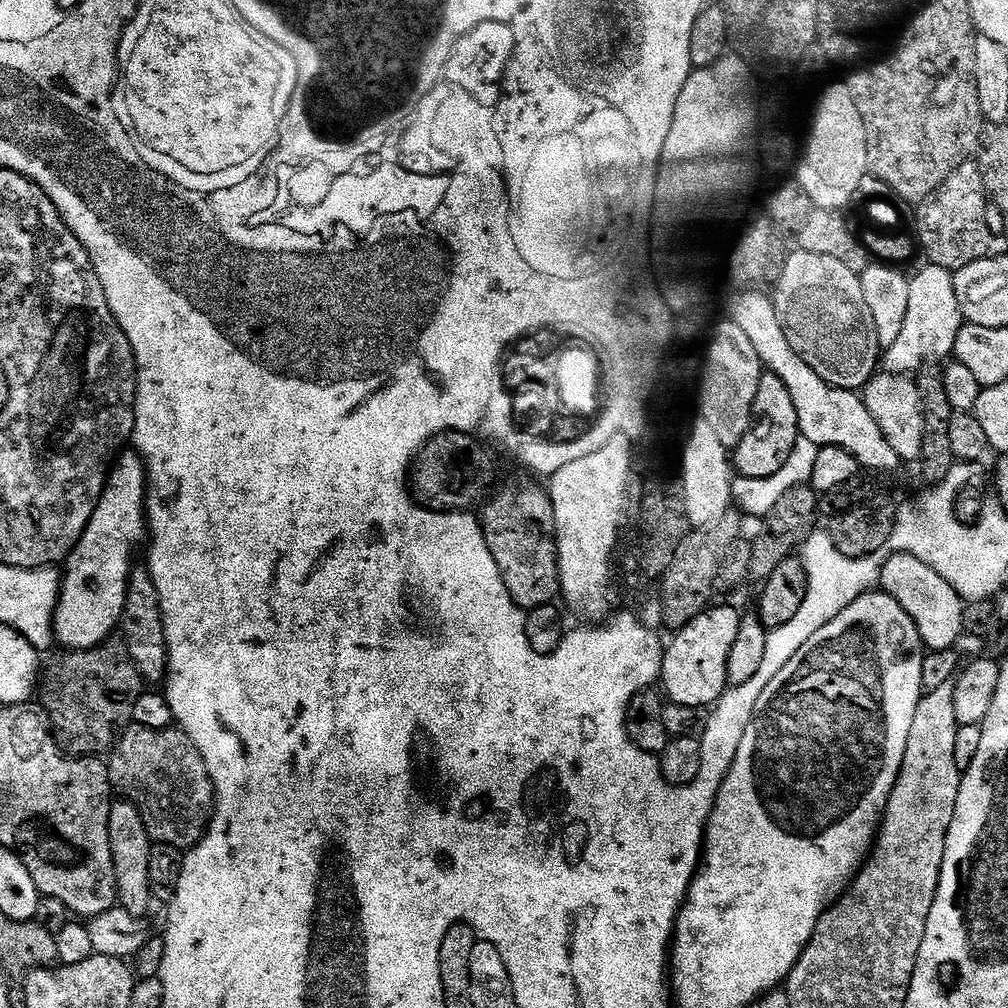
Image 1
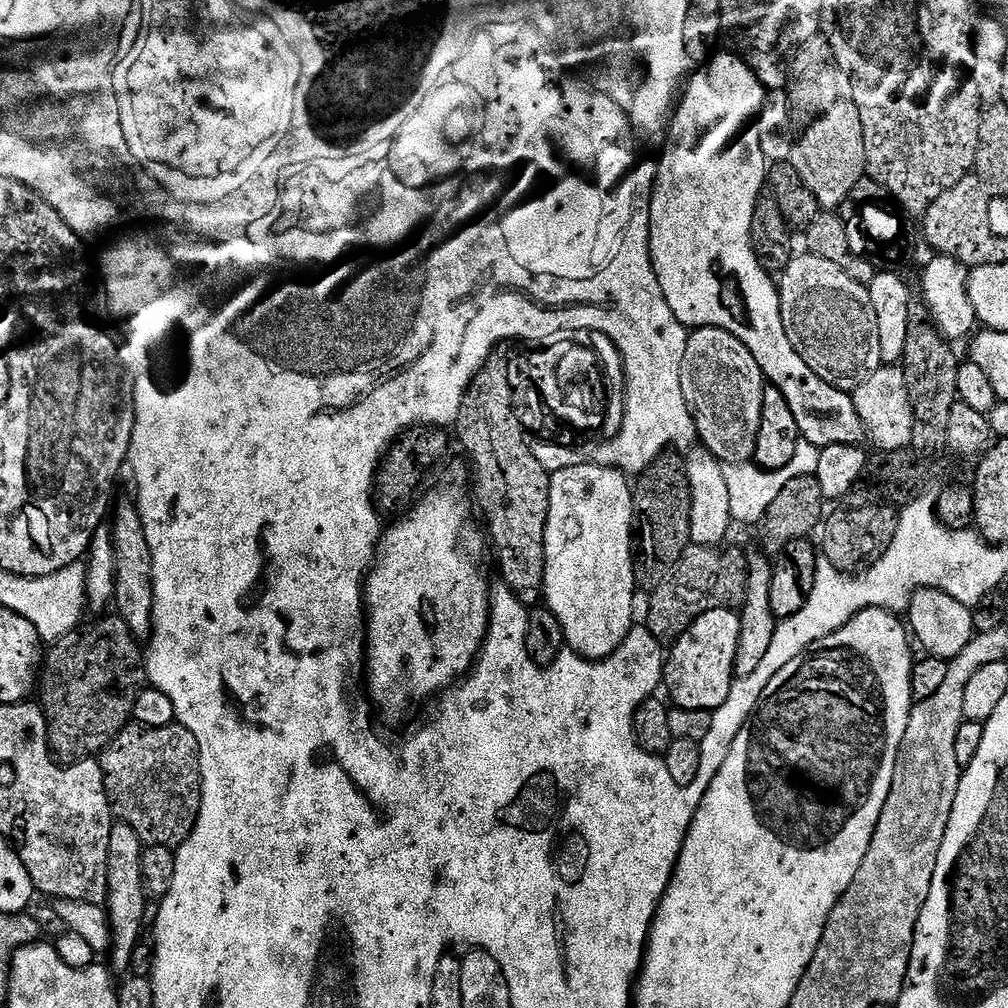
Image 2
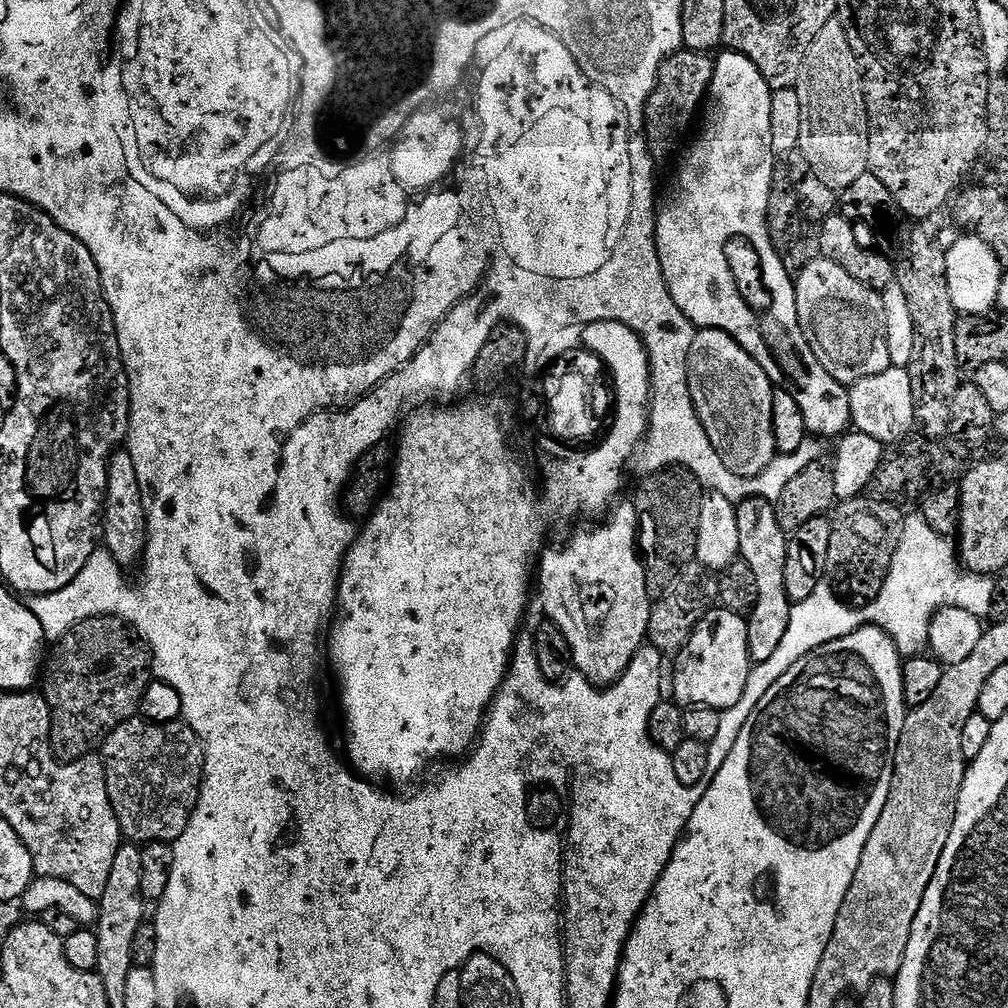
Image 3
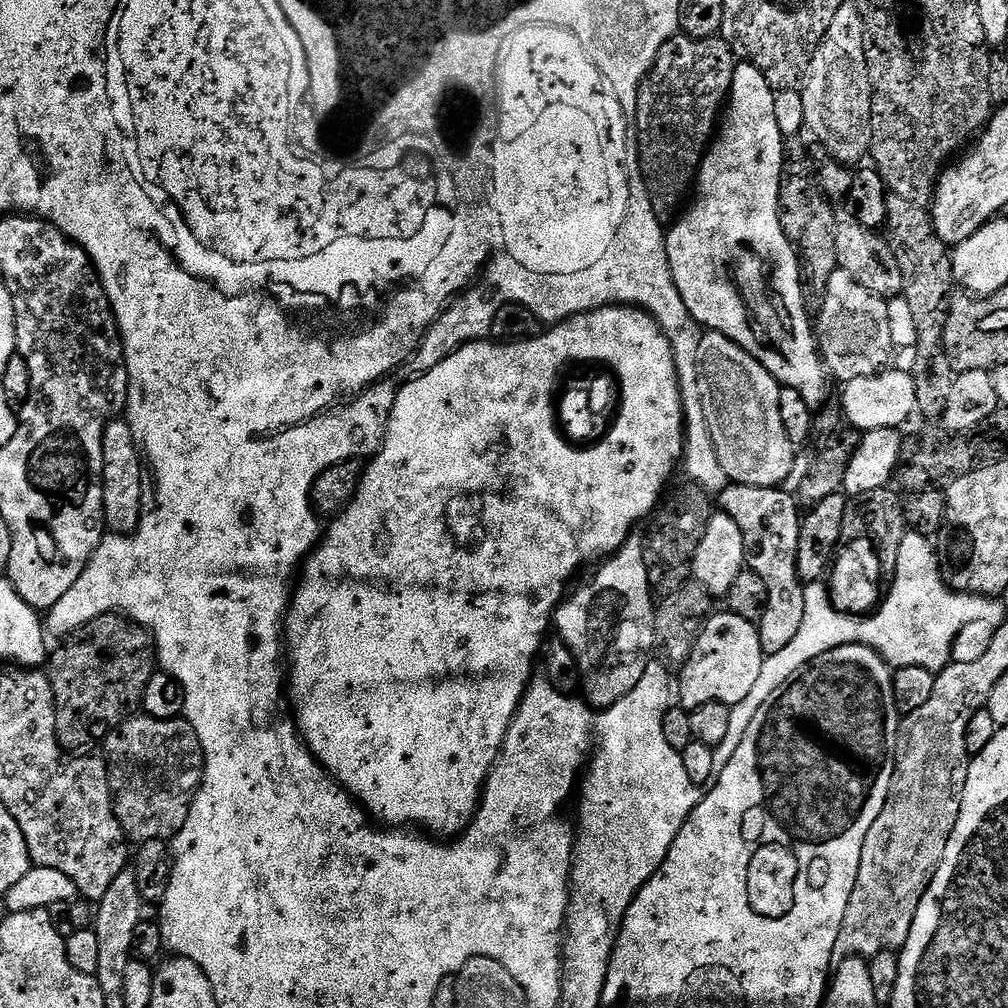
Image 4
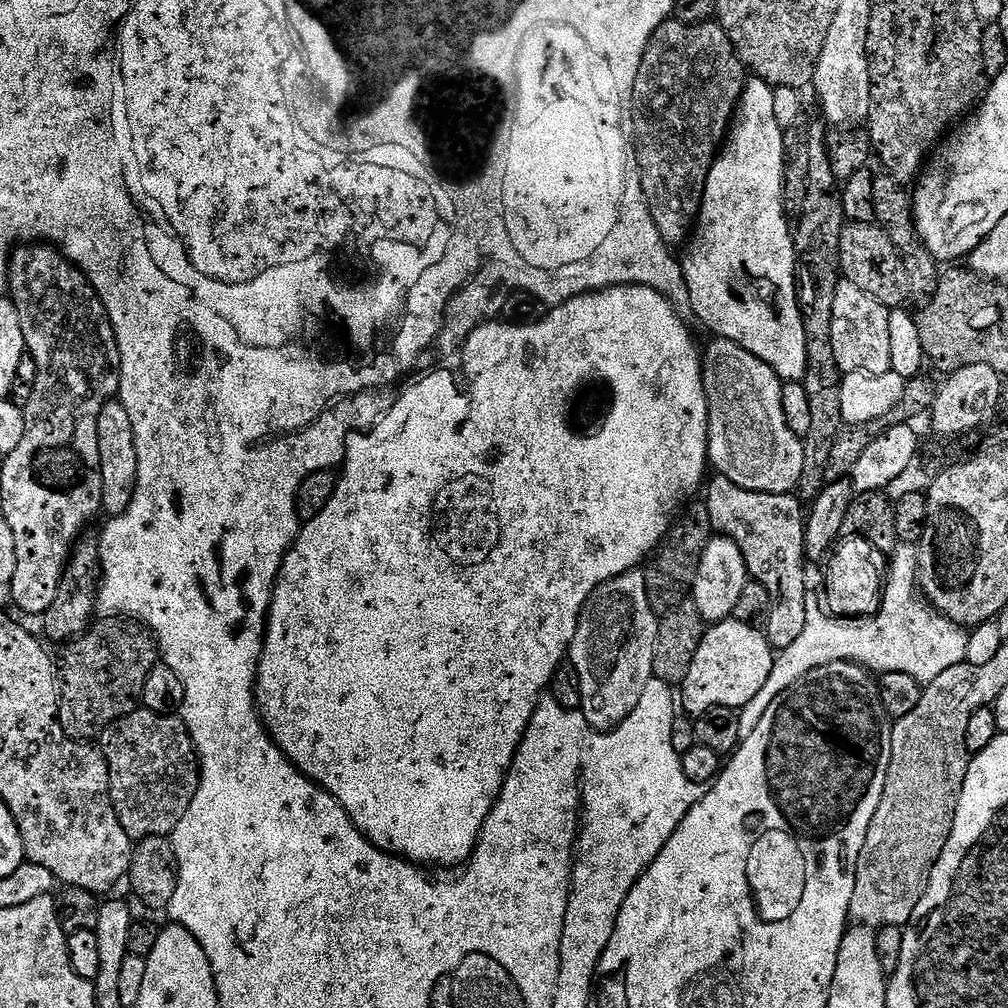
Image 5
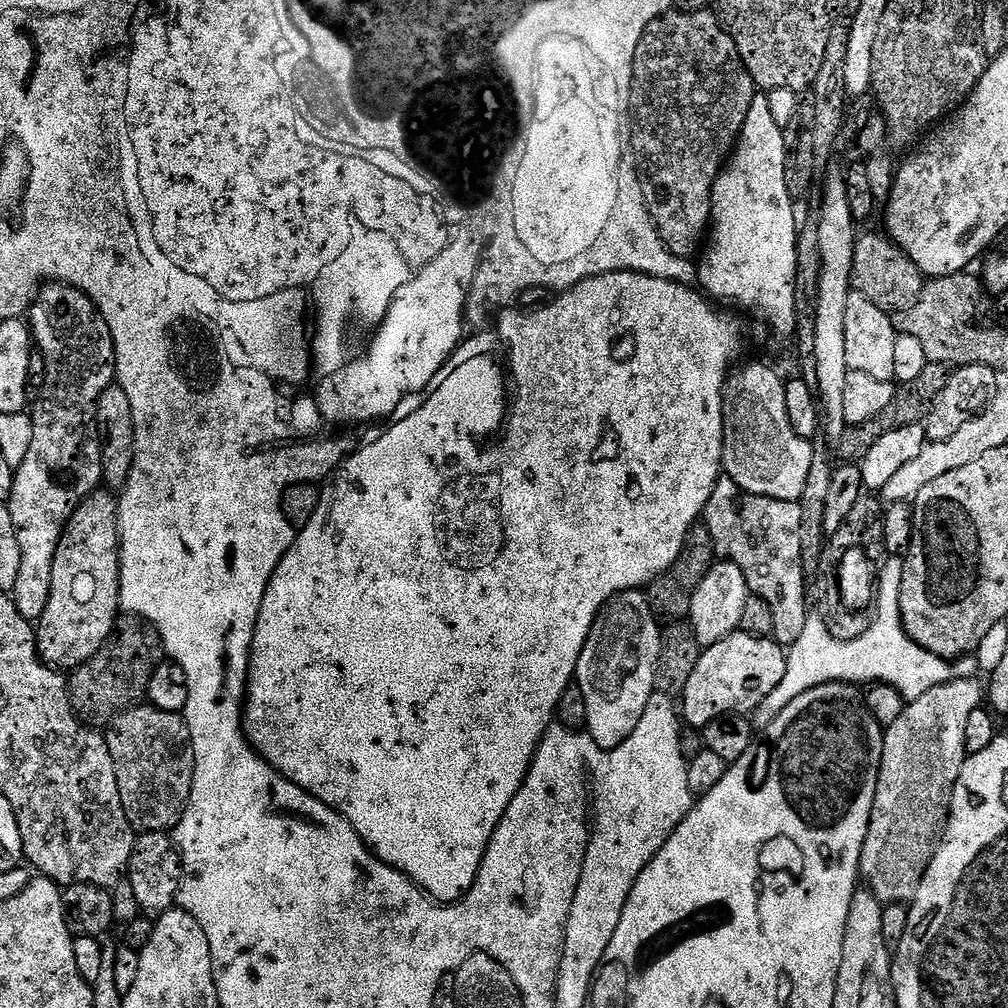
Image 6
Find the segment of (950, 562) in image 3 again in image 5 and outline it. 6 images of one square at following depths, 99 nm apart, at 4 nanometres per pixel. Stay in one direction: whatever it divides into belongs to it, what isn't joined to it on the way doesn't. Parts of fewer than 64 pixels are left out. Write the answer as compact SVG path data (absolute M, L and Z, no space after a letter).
M901 543L897 547L890 560L880 609L873 616L865 619L839 619L825 611L820 600L808 599L806 630L802 630L801 636L775 657L770 678L766 678L766 686L762 686L762 690L758 690L758 694L754 694L754 698L750 698L750 702L739 709L741 729L750 730L758 726L758 722L762 722L762 714L770 710L770 702L774 702L778 694L794 686L794 682L801 680L810 670L830 662L849 660L851 664L860 664L873 674L910 674L921 686L926 686L934 682L938 674L946 674L950 666L967 661L969 633L960 625L947 620L918 595L916 553L917 549L911 544Z

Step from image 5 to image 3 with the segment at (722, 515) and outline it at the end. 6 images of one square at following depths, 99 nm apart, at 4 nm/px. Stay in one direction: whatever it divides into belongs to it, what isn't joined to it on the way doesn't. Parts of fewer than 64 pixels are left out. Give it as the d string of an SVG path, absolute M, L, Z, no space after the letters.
M752 496L736 504L738 518L738 542L740 543L739 559L745 560L754 570L758 582L758 602L752 607L748 621L748 649L753 665L766 662L774 650L782 643L786 635L786 626L790 626L793 600L786 594L786 550L789 533L778 522L776 505L773 501Z

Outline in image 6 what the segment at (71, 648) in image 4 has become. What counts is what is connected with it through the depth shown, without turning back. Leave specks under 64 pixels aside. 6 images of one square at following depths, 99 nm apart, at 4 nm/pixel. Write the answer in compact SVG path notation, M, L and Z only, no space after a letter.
M124 614L117 619L112 637L68 680L72 711L89 726L104 726L118 714L137 707L147 697L151 679L165 662L164 643L158 630L141 616Z

